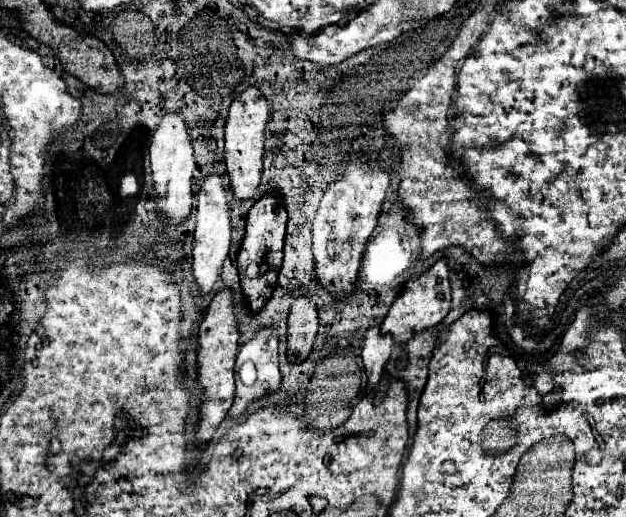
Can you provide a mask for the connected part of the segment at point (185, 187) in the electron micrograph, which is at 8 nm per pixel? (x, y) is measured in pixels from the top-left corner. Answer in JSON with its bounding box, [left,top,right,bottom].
[150,112,196,224]

